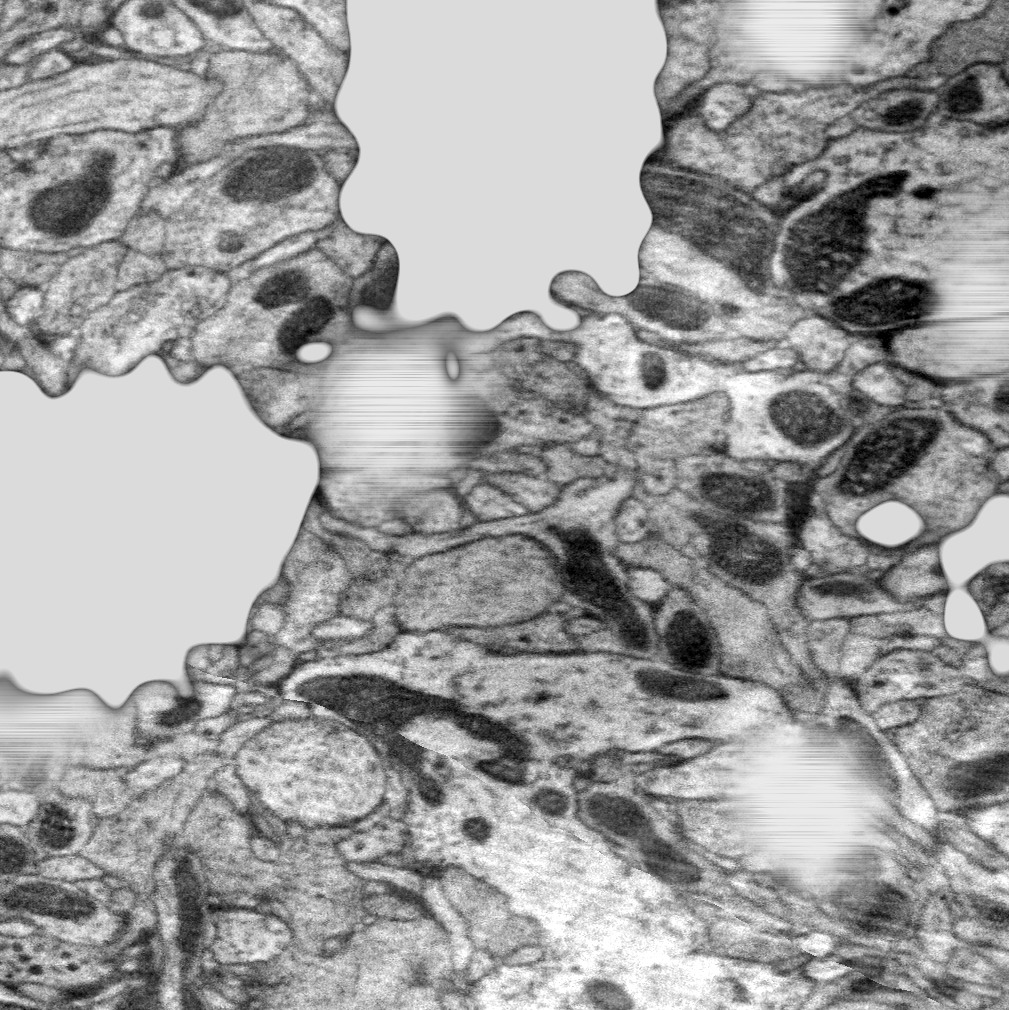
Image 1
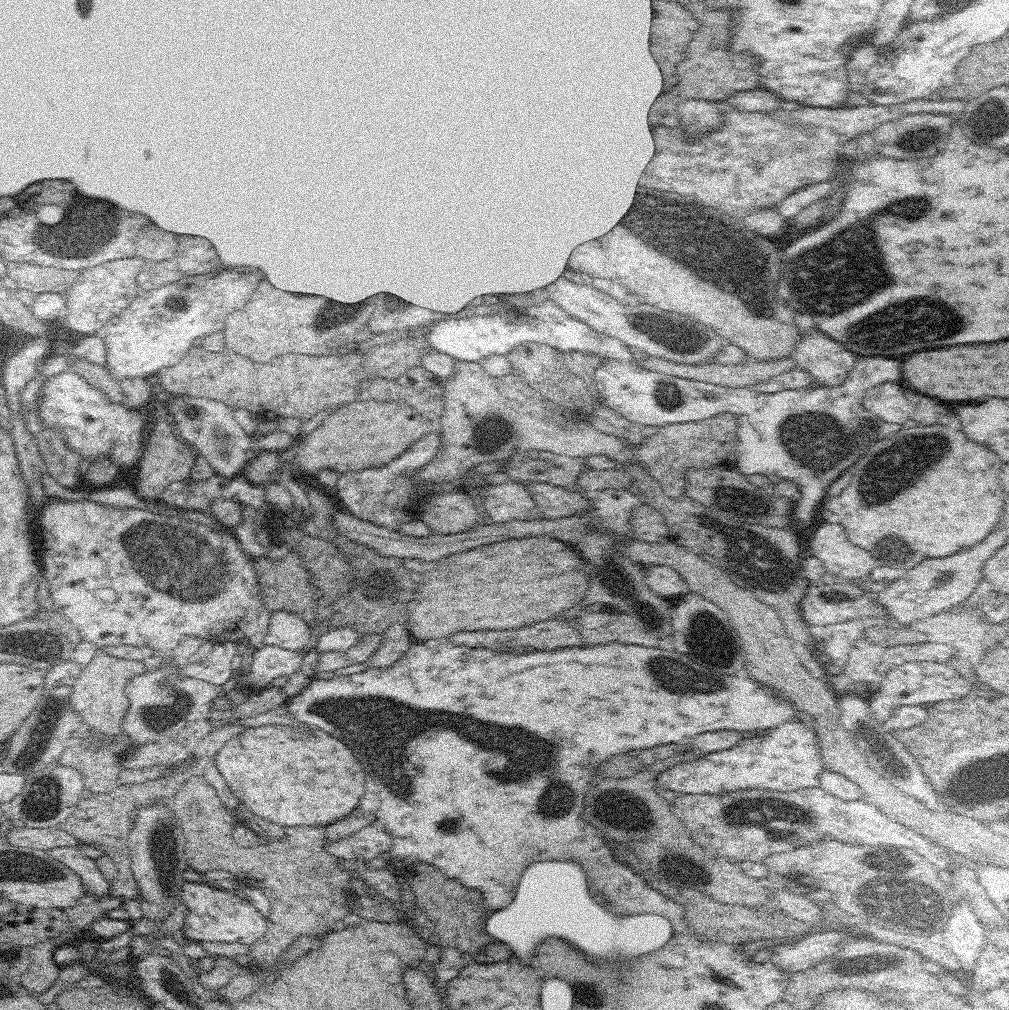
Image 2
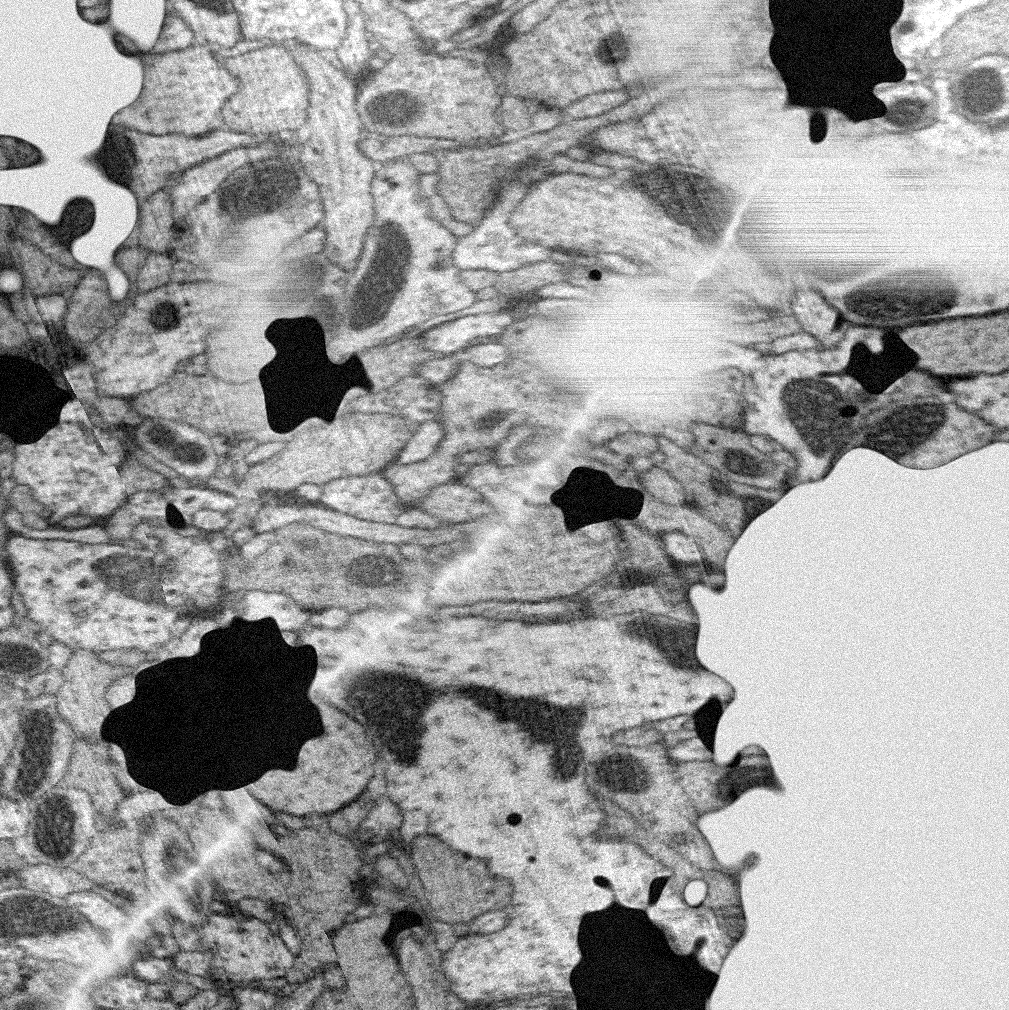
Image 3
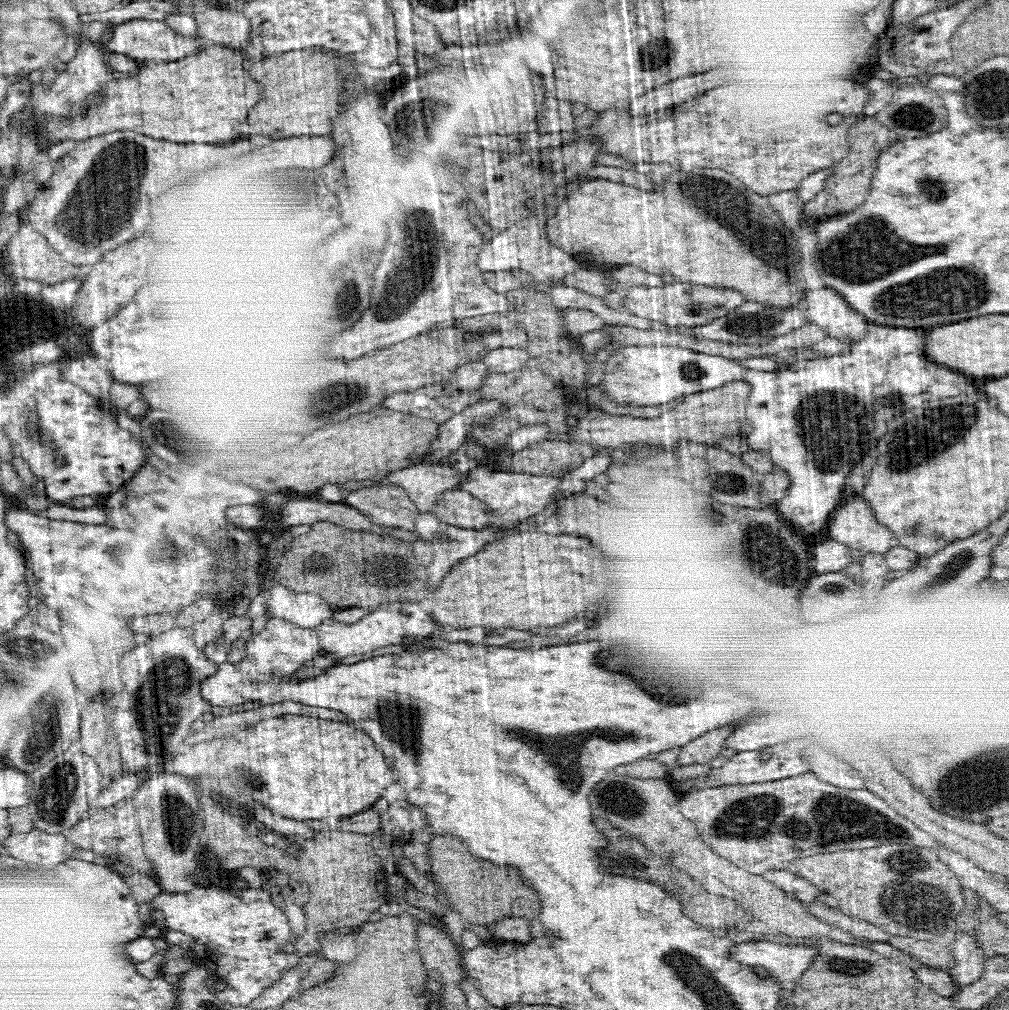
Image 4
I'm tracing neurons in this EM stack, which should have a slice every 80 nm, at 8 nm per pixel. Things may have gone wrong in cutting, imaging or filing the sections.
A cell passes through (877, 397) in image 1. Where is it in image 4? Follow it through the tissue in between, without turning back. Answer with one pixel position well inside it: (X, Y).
(907, 374)

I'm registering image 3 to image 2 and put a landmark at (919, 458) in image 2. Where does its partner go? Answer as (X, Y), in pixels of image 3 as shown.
(911, 432)

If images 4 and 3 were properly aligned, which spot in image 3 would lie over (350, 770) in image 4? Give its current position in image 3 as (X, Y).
(339, 763)

